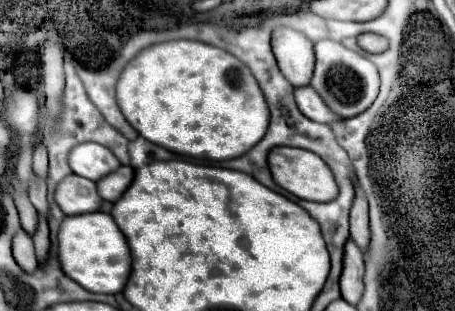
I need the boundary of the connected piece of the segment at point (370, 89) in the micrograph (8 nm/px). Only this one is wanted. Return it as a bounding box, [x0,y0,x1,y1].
[312,39,380,119]

